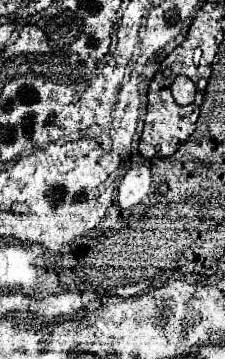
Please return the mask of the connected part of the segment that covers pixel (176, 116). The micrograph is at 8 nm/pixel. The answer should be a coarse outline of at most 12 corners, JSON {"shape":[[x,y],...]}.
{"shape":[[174,79],[150,83],[140,155],[170,157],[194,133],[200,103],[176,105]]}

